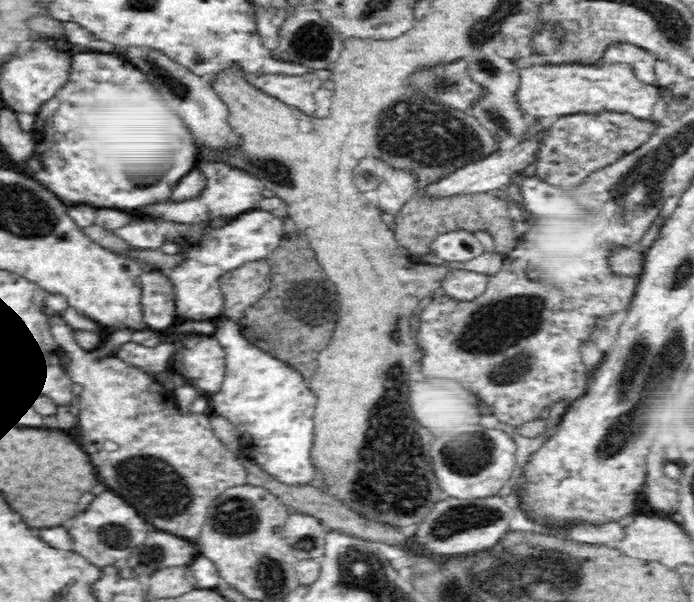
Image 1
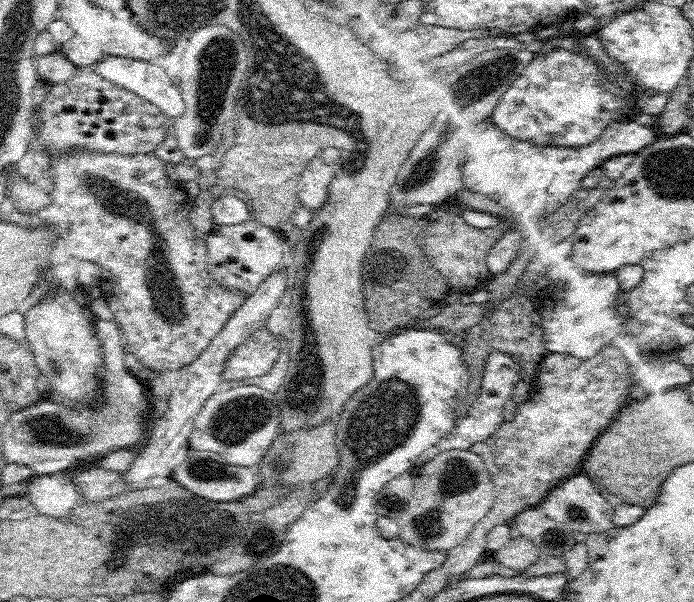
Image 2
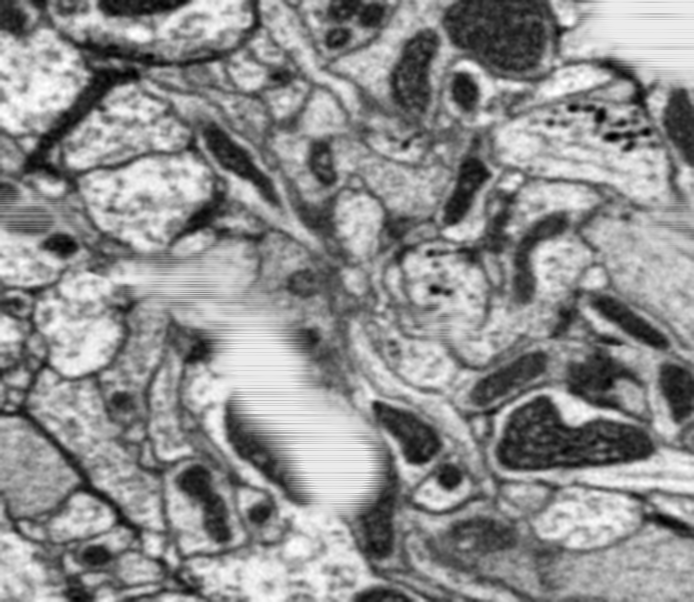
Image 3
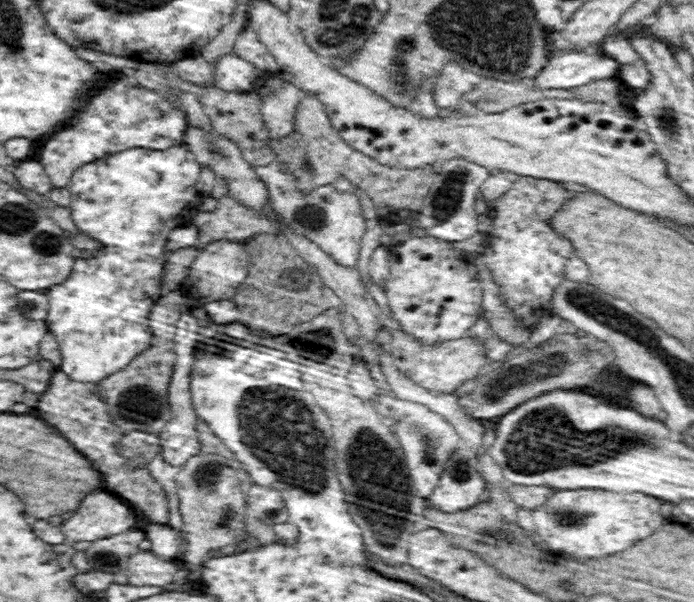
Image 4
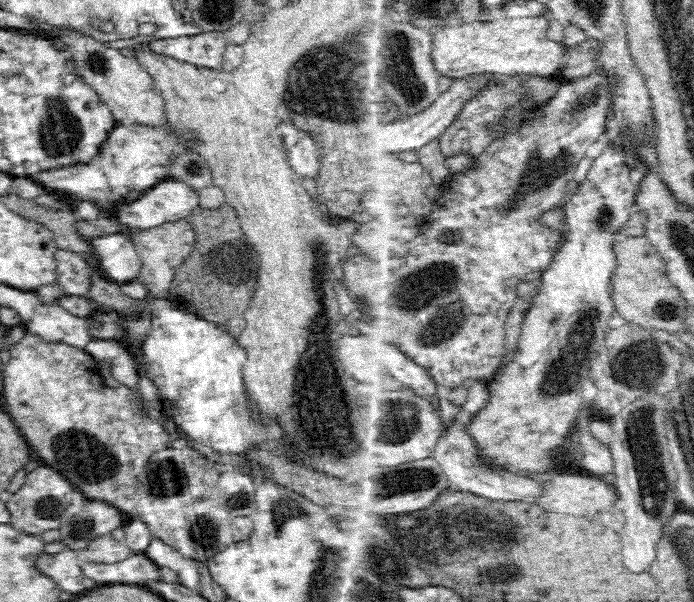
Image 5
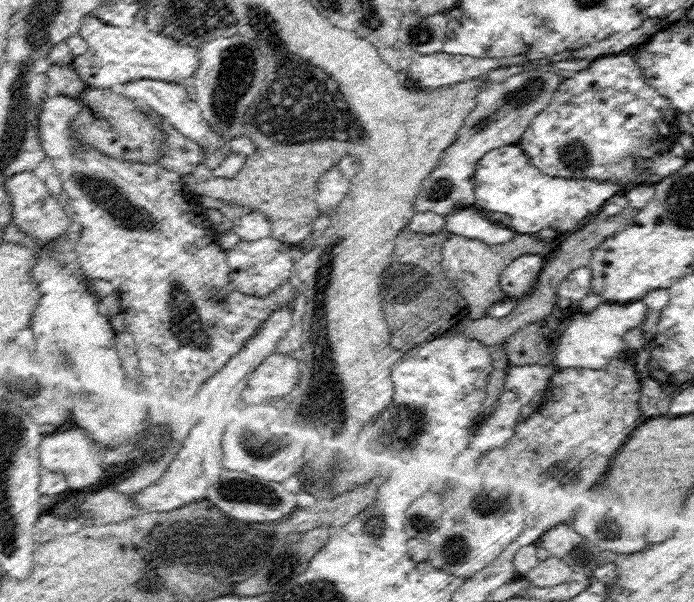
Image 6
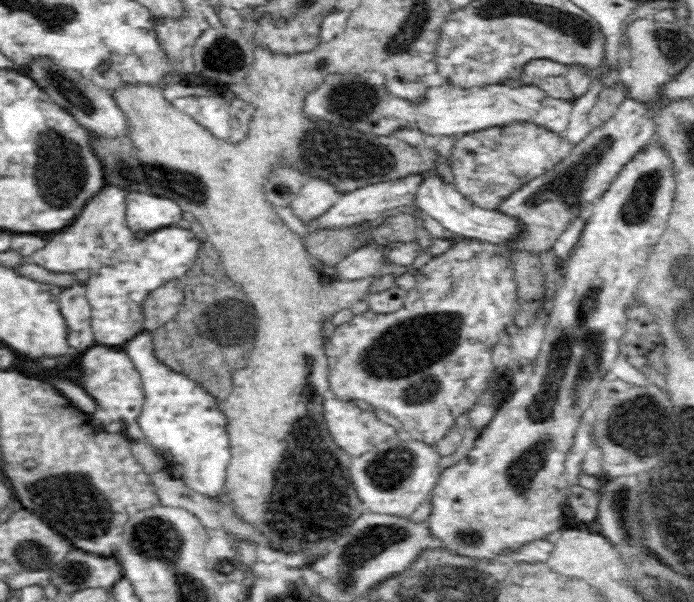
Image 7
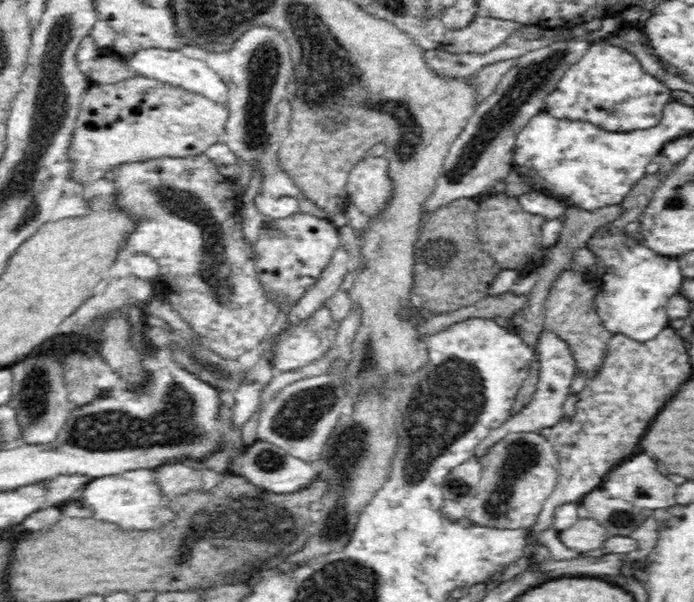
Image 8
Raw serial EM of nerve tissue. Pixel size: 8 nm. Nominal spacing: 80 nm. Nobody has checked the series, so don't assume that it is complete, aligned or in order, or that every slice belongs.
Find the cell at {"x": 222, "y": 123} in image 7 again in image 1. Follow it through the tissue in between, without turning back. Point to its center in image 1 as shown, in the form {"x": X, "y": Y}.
{"x": 297, "y": 91}

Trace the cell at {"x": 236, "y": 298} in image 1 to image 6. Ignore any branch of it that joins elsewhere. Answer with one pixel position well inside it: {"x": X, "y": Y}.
{"x": 475, "y": 268}

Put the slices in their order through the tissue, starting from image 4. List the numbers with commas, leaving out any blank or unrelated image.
4, 3, 8, 2, 6, 5, 1, 7

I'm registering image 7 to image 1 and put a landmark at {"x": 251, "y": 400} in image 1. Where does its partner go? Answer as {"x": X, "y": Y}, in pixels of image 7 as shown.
{"x": 168, "y": 420}

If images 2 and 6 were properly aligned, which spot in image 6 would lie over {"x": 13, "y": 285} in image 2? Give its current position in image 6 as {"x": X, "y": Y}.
{"x": 29, "y": 300}

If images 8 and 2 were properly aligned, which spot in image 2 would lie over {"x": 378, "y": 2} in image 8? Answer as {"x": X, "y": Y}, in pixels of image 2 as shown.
{"x": 336, "y": 11}

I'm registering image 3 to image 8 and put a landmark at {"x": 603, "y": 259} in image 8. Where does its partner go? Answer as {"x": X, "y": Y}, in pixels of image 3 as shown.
{"x": 108, "y": 293}

